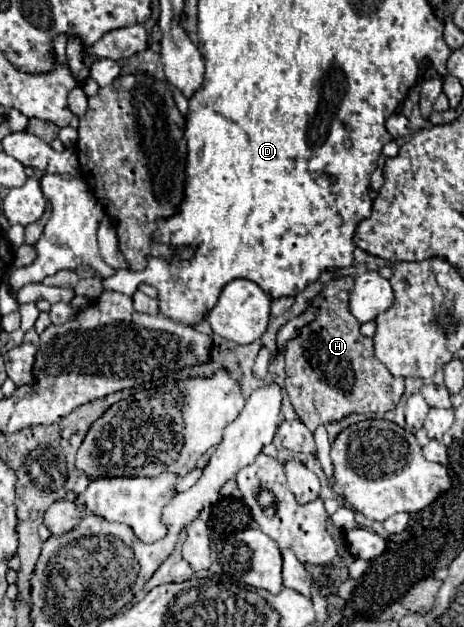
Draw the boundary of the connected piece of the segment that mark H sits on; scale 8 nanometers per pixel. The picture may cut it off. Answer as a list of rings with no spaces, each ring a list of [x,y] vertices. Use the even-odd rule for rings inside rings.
[[[338,277],[326,283],[326,287],[308,303],[308,307],[316,309],[316,319],[308,323],[306,327],[296,331],[296,337],[292,337],[286,343],[286,391],[288,397],[300,417],[300,421],[314,433],[316,427],[328,425],[328,423],[338,423],[340,419],[358,413],[358,415],[368,415],[368,413],[388,413],[392,411],[402,393],[404,393],[404,379],[394,377],[380,361],[374,357],[374,347],[372,339],[360,335],[360,323],[350,315],[348,311],[348,293],[354,287],[354,279],[348,277]]]

